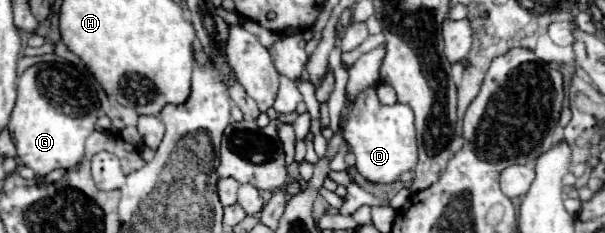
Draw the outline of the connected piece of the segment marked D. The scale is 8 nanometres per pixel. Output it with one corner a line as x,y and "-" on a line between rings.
376,86
366,88
352,104
346,102
342,110
342,118
346,120
344,124
344,138
350,144
350,148
356,154
356,170
370,182
380,182
380,184
392,184
400,178
400,174
414,170
418,162
418,148
416,148
416,132
414,132
414,114
412,108
406,104
394,104
394,106
382,106
376,96

